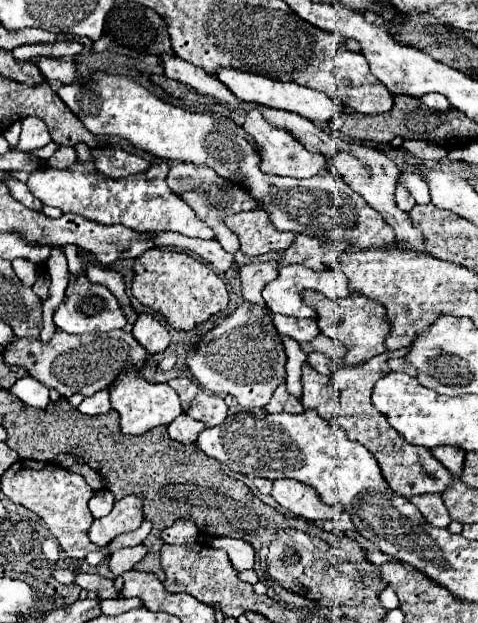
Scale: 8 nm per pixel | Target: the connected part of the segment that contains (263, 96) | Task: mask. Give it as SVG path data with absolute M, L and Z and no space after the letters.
M222 69L216 77L242 101L252 101L252 103L260 103L266 107L292 111L292 113L298 113L310 121L332 121L336 115L344 113L342 111L344 105L340 101L328 99L328 95L318 93L318 91L308 89L298 83L282 83L282 81L274 81L268 77L260 77L254 73L242 73L242 71L234 71L234 69Z

